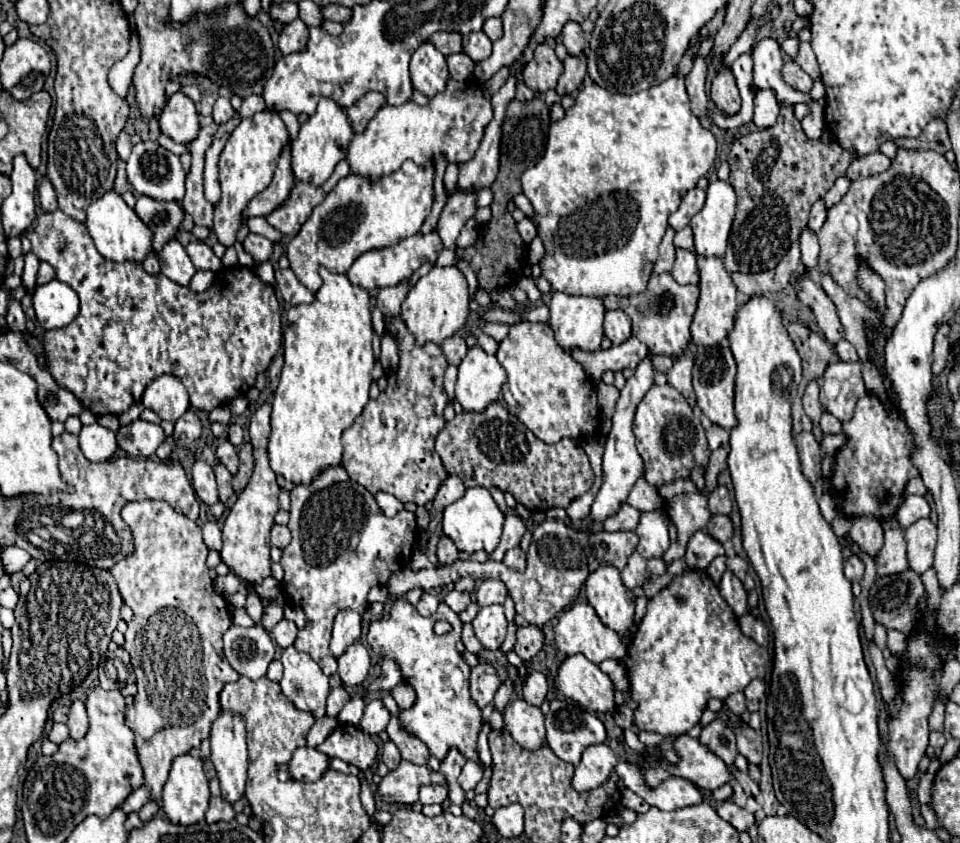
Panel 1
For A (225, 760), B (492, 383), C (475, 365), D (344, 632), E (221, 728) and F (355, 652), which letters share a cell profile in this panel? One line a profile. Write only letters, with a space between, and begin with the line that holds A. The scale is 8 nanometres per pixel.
A E
B C
D
F

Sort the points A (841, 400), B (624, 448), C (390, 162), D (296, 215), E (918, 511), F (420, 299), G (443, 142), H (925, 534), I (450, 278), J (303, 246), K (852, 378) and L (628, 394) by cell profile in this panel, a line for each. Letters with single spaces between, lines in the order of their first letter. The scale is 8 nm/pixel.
A K
B L
C G
D
E
F I
H
J

